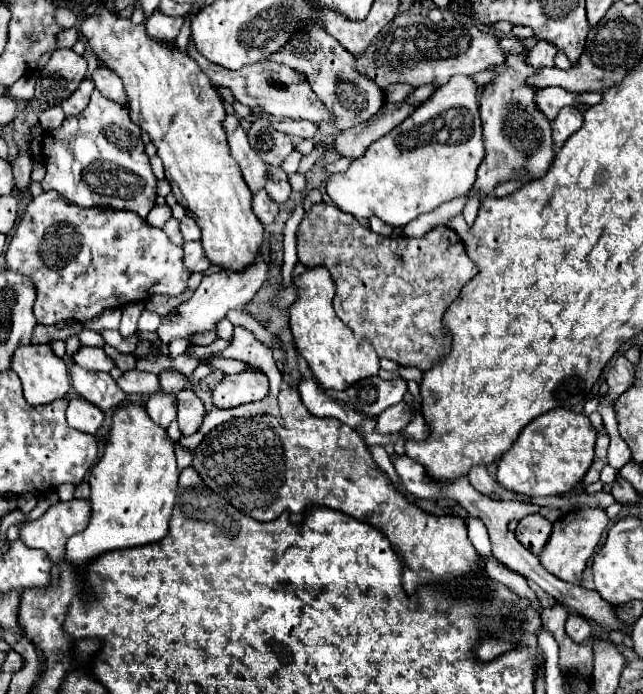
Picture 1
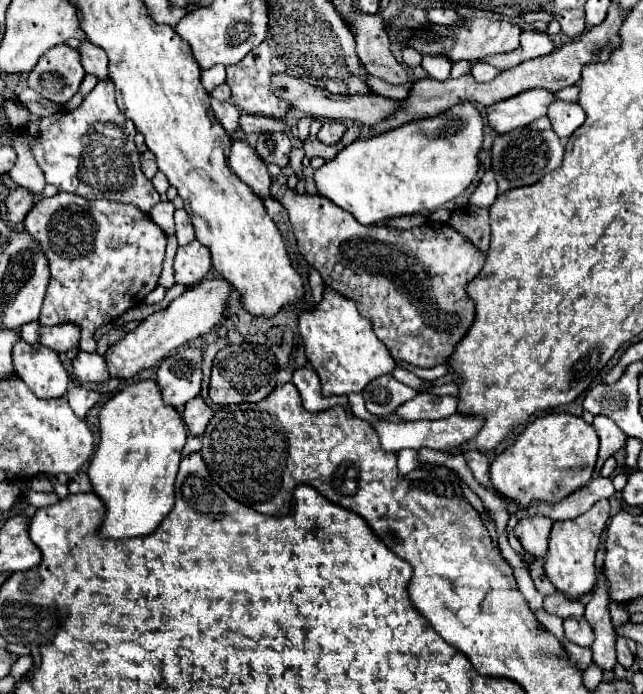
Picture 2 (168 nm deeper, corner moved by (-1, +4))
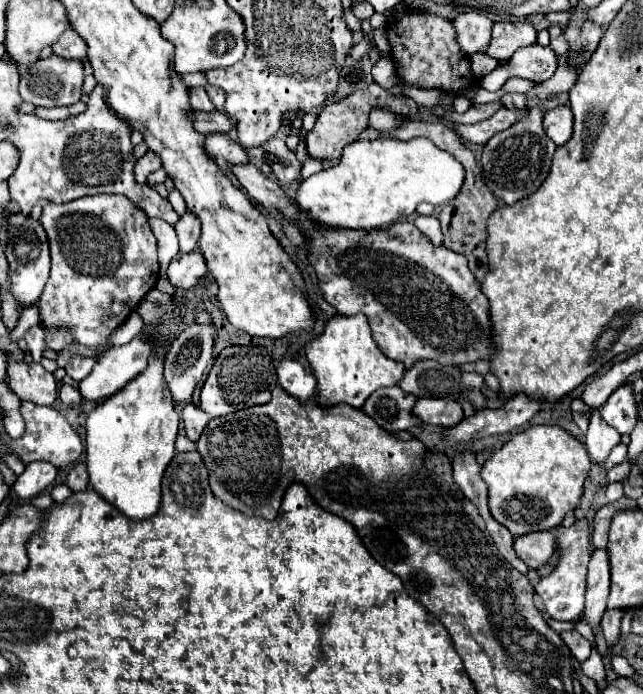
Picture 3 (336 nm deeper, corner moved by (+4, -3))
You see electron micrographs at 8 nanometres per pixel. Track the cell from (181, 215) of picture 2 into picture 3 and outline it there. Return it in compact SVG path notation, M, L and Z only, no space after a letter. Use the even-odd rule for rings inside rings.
M185 212L177 226L177 236L179 236L179 248L181 252L193 252L197 248L197 242L199 242L199 220L195 218L193 212Z

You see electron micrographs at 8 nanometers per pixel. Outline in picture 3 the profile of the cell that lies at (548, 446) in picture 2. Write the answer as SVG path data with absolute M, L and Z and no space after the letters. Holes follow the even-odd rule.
M531 426L515 434L481 466L481 478L489 488L489 510L515 538L557 528L581 504L589 466L589 454L577 438L559 426Z

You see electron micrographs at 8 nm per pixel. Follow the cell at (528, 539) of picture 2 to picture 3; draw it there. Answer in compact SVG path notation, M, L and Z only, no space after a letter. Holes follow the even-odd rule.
M533 532L515 538L515 552L533 570L541 568L555 552L555 536L551 532Z

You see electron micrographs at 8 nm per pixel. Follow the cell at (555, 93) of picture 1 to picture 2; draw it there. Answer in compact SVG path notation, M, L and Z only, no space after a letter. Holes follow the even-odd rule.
M530 89L522 95L516 95L512 99L494 103L486 109L488 123L498 133L508 133L520 127L526 127L528 123L546 117L548 105L556 99L552 91L546 89Z

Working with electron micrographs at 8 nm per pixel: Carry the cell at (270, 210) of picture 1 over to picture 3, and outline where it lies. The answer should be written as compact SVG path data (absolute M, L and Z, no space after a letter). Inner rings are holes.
M207 134L203 148L211 158L217 158L221 162L229 162L229 164L247 162L247 154L243 146L237 140L233 140L229 134Z

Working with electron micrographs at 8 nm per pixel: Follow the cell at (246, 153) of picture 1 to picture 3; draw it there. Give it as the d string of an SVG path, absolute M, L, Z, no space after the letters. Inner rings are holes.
M191 88L189 90L189 100L191 100L191 106L195 110L203 110L203 112L213 112L215 110L213 102L209 100L209 96L203 88Z

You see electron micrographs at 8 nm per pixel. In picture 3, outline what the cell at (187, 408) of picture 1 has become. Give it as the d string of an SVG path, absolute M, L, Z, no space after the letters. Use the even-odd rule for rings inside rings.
M185 404L183 412L181 412L181 418L183 418L183 428L185 428L185 434L189 440L197 442L197 438L201 436L201 432L205 430L207 422L211 420L209 414L205 414L201 408L197 408L195 404Z

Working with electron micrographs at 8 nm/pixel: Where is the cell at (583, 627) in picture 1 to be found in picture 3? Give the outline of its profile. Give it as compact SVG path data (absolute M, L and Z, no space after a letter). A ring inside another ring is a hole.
M577 630L573 632L561 632L561 638L567 642L571 654L579 660L579 662L585 662L591 654L591 642L585 640Z

